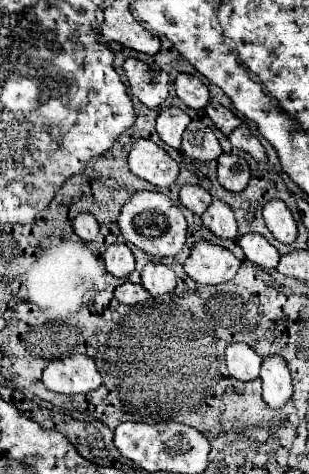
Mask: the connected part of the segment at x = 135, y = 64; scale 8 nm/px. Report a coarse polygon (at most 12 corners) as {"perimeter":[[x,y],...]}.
{"perimeter":[[137,58],[123,64],[127,84],[147,108],[169,94],[169,76]]}

